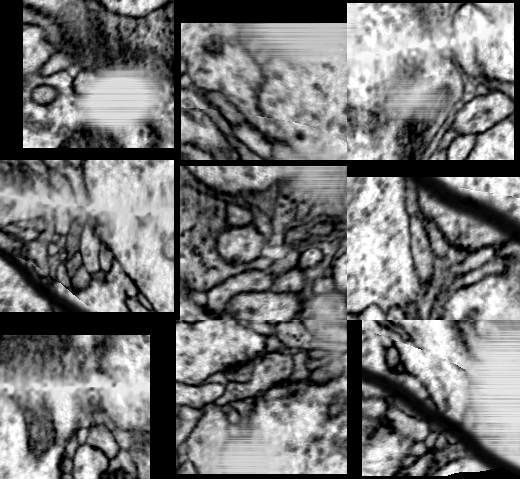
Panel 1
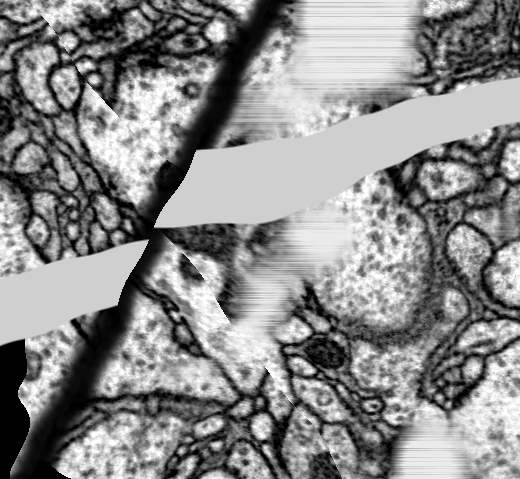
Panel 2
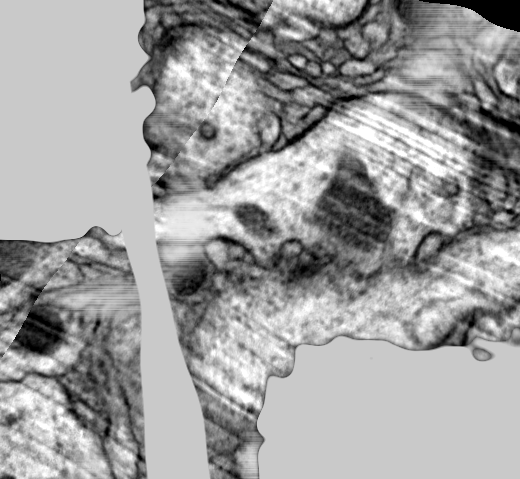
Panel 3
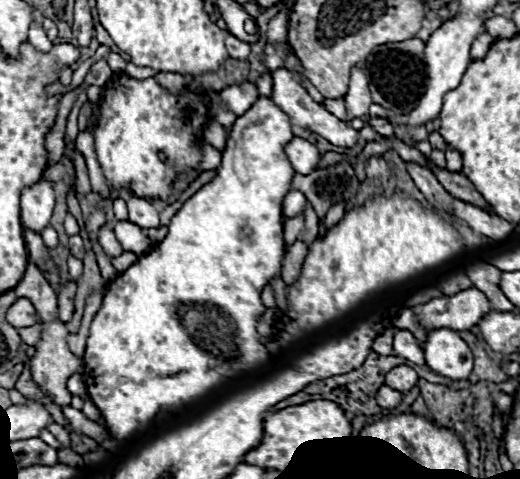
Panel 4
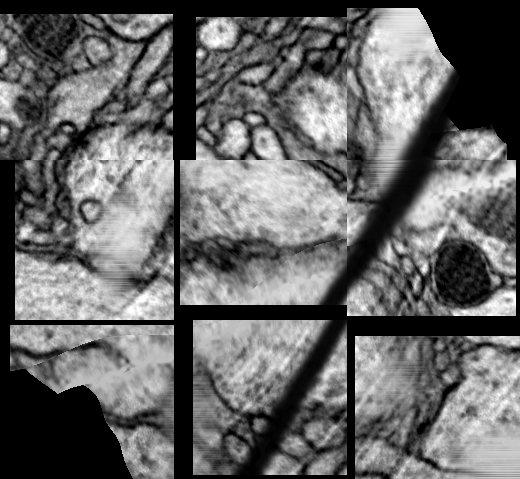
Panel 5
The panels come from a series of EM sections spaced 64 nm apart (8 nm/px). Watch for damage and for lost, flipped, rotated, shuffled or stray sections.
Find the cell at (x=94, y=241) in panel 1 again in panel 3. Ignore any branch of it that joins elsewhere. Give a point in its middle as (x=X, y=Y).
(x=305, y=96)

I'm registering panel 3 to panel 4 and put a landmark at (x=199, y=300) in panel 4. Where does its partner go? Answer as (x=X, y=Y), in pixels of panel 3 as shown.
(x=331, y=188)

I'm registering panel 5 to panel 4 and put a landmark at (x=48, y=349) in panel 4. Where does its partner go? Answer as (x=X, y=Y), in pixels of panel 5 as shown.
(x=81, y=91)

